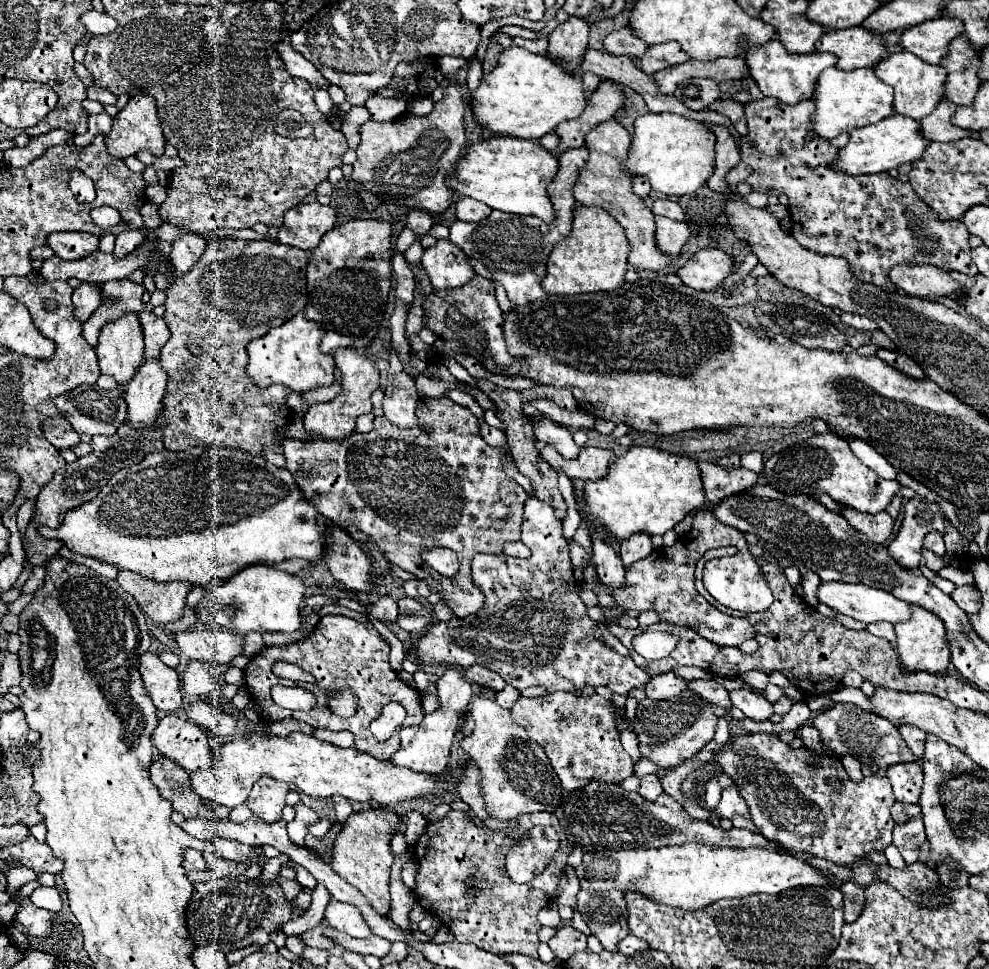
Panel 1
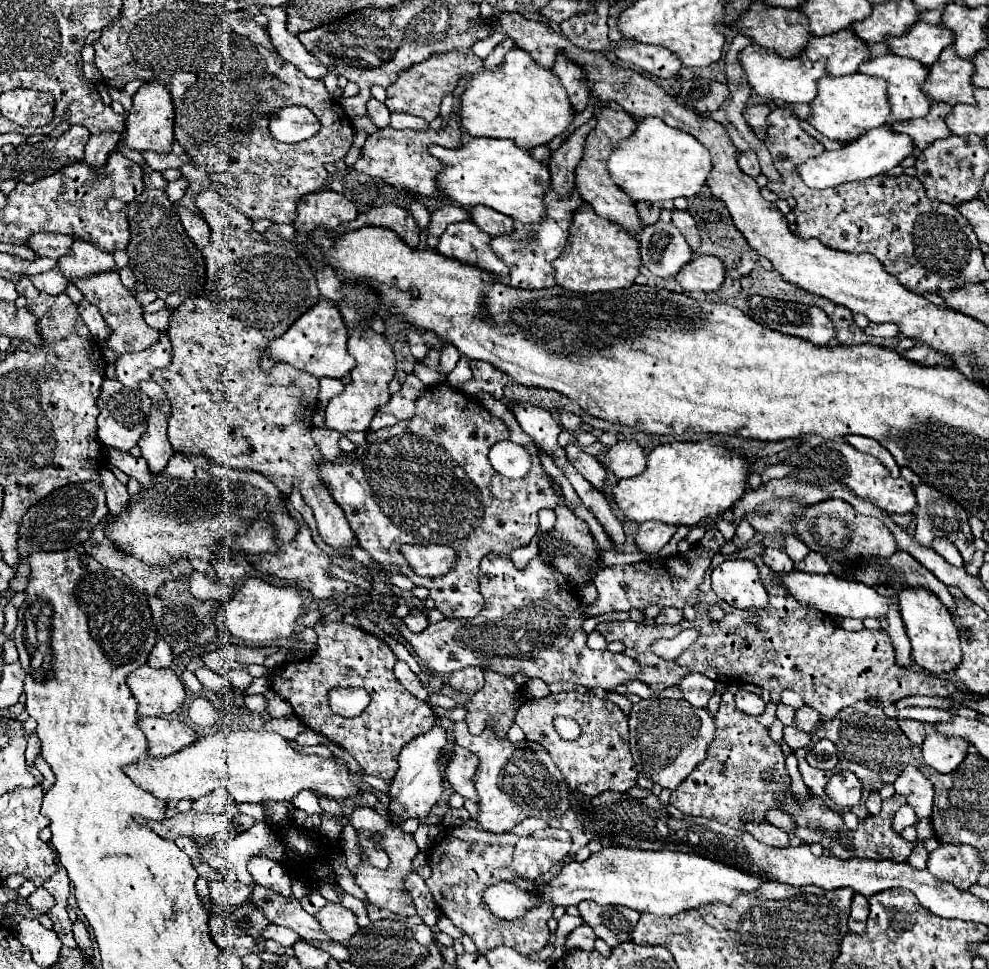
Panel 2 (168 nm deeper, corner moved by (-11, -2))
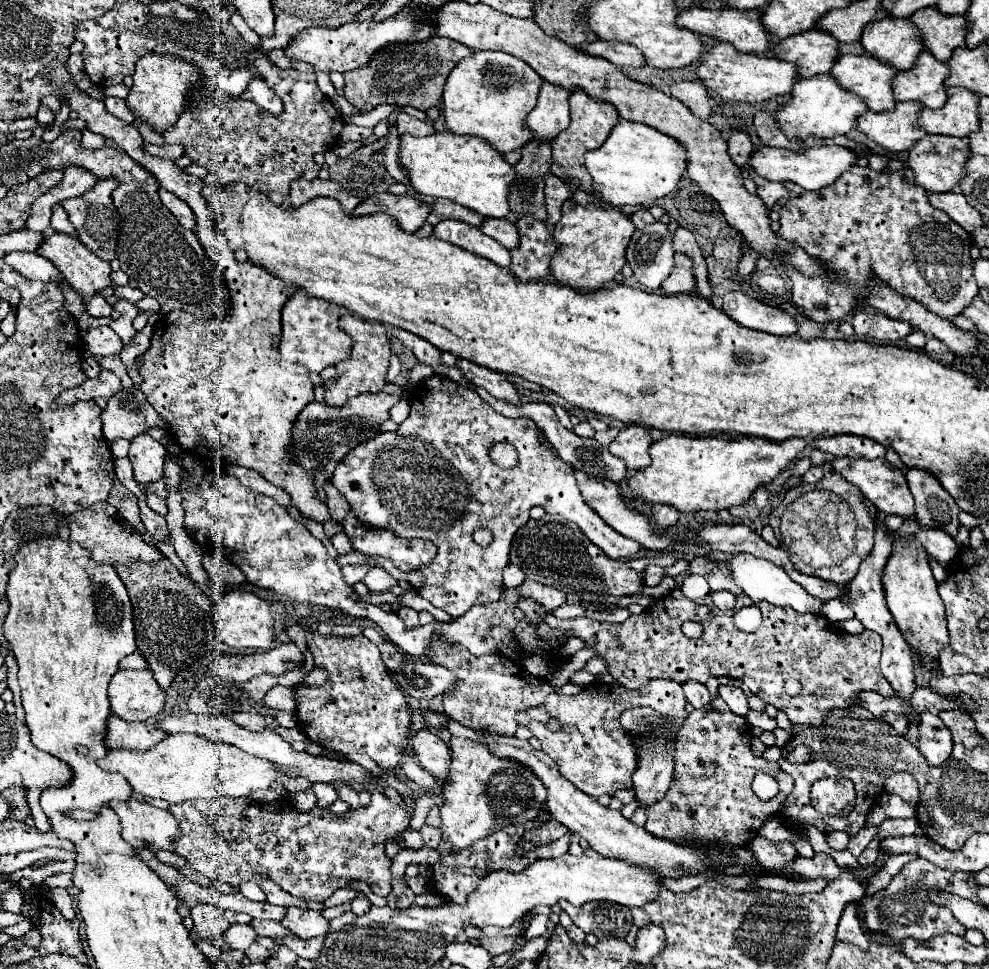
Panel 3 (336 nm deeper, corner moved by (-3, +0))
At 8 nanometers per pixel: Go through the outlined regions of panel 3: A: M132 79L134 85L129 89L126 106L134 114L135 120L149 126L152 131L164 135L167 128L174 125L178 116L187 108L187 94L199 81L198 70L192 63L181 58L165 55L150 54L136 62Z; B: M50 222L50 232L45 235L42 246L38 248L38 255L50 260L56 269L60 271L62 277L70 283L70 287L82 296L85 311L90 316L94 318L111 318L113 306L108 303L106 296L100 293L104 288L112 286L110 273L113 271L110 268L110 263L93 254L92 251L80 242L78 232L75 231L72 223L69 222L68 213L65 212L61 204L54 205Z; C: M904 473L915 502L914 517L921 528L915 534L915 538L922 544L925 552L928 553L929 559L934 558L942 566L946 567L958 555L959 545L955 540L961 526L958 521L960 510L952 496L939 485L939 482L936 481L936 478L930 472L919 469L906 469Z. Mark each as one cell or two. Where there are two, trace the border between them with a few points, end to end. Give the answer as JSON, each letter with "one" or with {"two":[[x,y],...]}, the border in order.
{"A":"one","B":{"two":[[50,232],[66,233],[78,239]]},"C":{"two":[[921,529],[941,529],[954,540]]}}

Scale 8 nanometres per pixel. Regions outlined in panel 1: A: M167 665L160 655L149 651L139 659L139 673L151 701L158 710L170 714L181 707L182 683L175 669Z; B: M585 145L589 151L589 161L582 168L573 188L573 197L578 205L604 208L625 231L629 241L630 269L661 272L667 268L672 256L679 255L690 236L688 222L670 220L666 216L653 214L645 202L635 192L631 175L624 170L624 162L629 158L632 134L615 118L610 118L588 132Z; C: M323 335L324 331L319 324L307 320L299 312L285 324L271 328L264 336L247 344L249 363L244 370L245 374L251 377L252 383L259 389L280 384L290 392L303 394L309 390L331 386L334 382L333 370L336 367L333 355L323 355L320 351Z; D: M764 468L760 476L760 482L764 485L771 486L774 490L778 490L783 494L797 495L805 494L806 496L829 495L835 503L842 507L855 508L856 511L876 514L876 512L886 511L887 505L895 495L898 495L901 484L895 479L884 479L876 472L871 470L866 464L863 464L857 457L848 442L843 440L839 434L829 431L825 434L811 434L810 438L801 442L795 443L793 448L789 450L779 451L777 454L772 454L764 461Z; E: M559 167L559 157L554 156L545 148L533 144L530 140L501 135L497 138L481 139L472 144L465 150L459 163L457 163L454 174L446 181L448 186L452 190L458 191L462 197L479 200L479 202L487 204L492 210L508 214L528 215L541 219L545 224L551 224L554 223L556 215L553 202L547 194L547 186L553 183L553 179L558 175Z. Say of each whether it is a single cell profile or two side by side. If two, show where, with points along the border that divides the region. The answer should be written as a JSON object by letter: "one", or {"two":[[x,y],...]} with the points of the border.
{"A":"one","B":{"two":[[656,215],[654,217],[656,244],[660,249],[672,255]]},"C":"one","D":"one","E":"one"}

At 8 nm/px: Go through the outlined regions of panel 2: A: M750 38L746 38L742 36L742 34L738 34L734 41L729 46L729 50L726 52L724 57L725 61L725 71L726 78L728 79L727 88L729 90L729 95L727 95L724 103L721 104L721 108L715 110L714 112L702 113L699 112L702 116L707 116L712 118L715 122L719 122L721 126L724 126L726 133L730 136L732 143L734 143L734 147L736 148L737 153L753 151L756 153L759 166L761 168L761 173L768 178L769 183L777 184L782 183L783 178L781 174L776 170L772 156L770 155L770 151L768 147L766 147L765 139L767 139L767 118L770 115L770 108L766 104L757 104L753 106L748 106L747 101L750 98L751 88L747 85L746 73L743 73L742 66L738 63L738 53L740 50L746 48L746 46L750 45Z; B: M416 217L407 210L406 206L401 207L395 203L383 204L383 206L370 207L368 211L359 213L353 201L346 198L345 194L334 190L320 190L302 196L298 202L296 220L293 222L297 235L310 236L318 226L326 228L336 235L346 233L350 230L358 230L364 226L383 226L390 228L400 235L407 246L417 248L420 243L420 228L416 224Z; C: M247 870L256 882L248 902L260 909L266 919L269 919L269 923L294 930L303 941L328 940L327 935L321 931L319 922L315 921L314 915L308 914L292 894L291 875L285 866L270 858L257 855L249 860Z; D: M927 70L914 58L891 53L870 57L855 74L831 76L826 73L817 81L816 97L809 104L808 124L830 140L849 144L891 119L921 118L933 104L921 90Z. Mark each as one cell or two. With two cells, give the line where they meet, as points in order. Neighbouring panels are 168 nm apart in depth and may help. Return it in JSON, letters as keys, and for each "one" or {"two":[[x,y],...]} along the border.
{"A":{"two":[[748,106],[744,110],[744,119],[753,133],[764,141]]},"B":{"two":[[359,213],[353,219],[341,223],[334,231]]},"C":{"two":[[256,884],[258,883],[263,887],[272,889],[285,897],[294,898]]},"D":{"two":[[856,71],[878,77],[886,83],[885,98],[889,104],[891,118]]}}

